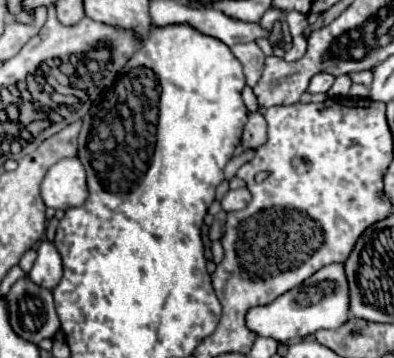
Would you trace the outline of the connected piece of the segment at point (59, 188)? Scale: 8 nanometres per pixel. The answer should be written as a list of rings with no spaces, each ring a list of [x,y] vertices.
[[[67,157],[55,163],[41,183],[43,203],[53,209],[71,209],[85,203],[89,197],[85,169],[77,157]]]

